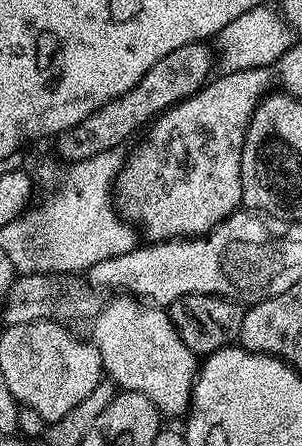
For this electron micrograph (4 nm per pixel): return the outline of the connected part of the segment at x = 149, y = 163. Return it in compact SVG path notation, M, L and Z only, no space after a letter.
M269 68L245 69L215 76L205 89L184 98L154 118L145 130L146 138L131 151L130 157L128 153L118 170L118 176L114 178L114 207L123 219L140 230L147 242L200 237L203 233L212 232L233 213L239 212L243 204L240 163L244 139L258 104L271 92L270 84L274 77L270 73Z

